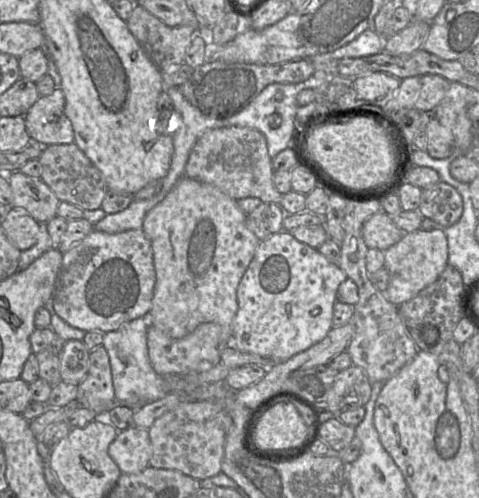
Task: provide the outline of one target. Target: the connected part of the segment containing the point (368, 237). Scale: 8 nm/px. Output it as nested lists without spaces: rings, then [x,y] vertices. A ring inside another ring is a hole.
[[[383,210],[369,217],[362,228],[362,237],[367,247],[381,251],[397,244],[404,234]]]

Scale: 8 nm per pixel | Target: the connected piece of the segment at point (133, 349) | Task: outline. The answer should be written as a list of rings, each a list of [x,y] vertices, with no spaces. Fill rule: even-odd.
[[[148,317],[134,319],[116,331],[104,333],[102,346],[107,350],[114,394],[118,404],[136,409],[147,403],[164,398],[167,393],[165,378],[153,369],[148,356],[147,331],[150,327]]]

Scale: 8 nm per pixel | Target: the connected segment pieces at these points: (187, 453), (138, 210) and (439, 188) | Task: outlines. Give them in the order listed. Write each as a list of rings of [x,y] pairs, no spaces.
[[[183,401],[158,418],[148,429],[152,445],[149,466],[177,470],[198,481],[221,473],[224,457],[225,431],[222,404],[218,401]]]
[[[159,192],[149,199],[133,200],[124,210],[106,214],[103,219],[94,224],[94,229],[109,234],[140,229],[147,212],[161,202],[166,194]]]
[[[440,181],[423,190],[418,211],[423,217],[447,228],[461,218],[463,200],[454,187]]]

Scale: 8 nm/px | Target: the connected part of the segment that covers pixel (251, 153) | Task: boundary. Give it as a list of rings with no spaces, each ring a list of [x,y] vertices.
[[[221,127],[207,130],[194,144],[184,170],[184,176],[212,185],[234,200],[258,198],[263,203],[280,204],[283,195],[273,183],[273,159],[269,156],[265,136],[256,129],[247,127]]]

